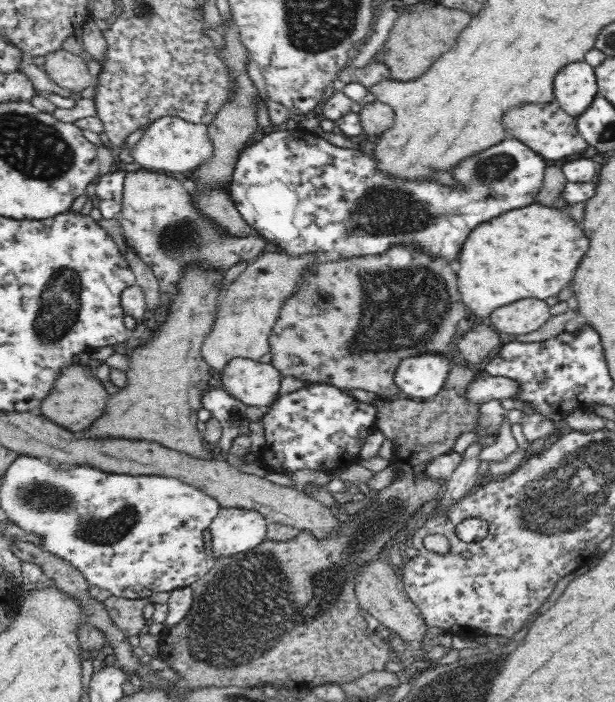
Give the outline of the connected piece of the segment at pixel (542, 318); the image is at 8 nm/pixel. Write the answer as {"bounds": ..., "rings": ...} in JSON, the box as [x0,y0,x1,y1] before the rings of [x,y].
{"bounds":[487,299,551,338],"rings":[[[520,299],[512,304],[496,308],[490,314],[487,323],[491,324],[504,338],[514,338],[519,334],[538,330],[551,318],[550,308],[544,300]]]}

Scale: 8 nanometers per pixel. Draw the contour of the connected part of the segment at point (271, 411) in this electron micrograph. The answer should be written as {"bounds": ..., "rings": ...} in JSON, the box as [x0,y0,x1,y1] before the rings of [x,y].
{"bounds":[259,383,376,472],"rings":[[[321,383],[307,386],[277,398],[263,416],[265,446],[259,451],[260,465],[271,472],[316,470],[334,472],[355,464],[366,438],[376,428],[376,407],[346,391]]]}

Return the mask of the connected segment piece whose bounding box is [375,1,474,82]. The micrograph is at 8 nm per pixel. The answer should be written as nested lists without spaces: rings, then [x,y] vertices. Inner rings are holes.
[[[416,2],[398,15],[383,48],[375,54],[375,58],[386,64],[392,79],[402,82],[417,79],[442,54],[456,46],[458,35],[473,16],[463,10],[441,6],[438,2]]]

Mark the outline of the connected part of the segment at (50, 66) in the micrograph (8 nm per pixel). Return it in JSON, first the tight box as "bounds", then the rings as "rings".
{"bounds":[42,50,92,93],"rings":[[[66,50],[47,54],[42,68],[58,86],[74,93],[80,93],[92,84],[92,76],[84,60]]]}

